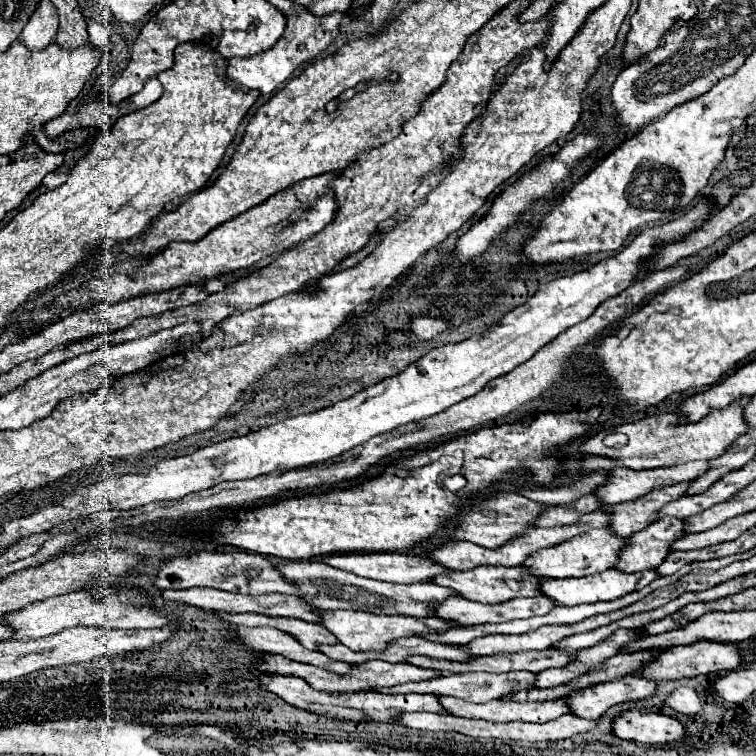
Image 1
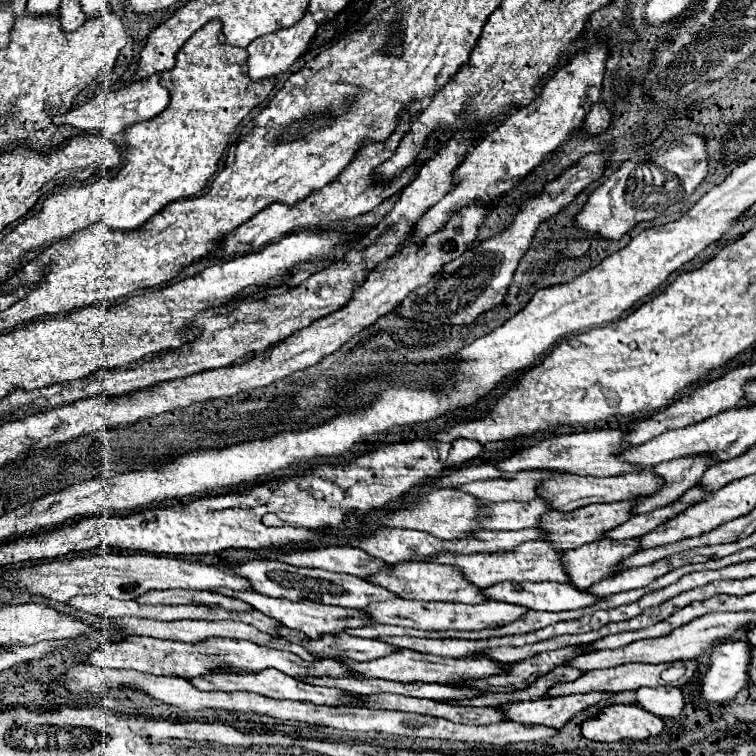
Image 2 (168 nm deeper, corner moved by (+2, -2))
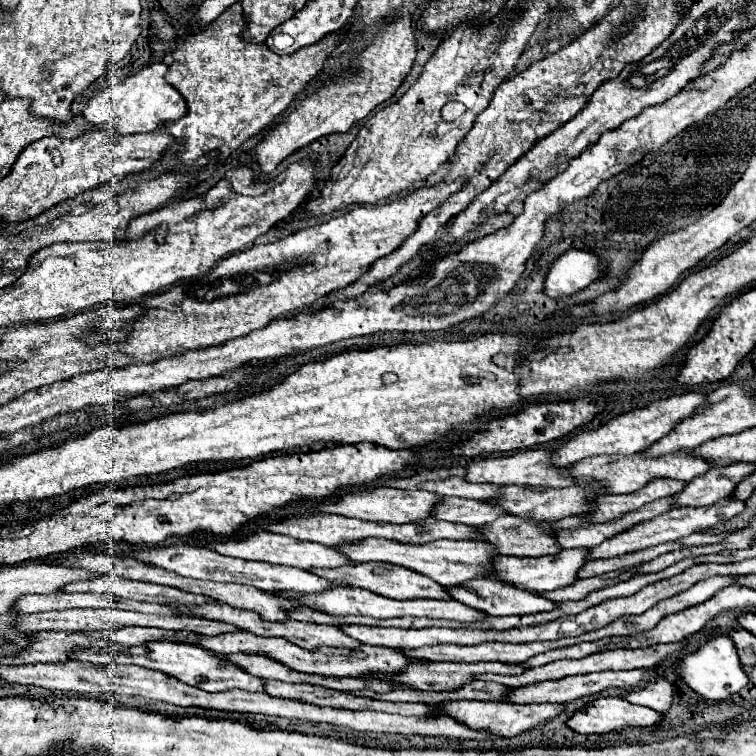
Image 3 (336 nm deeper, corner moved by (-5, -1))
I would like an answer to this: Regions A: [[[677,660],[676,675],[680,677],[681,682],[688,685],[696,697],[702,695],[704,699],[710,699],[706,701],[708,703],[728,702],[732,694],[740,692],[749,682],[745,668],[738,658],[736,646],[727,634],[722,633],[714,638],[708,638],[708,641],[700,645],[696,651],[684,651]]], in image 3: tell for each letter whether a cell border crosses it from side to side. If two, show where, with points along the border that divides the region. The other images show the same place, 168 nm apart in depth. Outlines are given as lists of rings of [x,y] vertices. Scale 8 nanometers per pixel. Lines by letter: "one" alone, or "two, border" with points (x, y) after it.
A: one

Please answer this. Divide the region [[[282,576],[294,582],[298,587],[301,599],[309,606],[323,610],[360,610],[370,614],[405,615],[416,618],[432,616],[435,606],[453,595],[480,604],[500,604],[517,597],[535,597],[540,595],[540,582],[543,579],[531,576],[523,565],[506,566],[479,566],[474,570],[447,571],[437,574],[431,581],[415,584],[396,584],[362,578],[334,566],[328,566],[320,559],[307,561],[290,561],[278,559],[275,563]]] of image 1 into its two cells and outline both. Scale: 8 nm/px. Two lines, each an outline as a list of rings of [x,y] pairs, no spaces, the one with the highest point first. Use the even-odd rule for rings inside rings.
[[[278,559],[275,563],[282,576],[294,582],[298,587],[301,599],[307,601],[309,606],[323,610],[360,610],[370,614],[405,615],[416,618],[432,616],[435,606],[443,600],[455,595],[449,588],[428,582],[415,584],[396,584],[362,578],[334,566],[328,566],[320,559],[307,561],[290,561]]]
[[[485,565],[474,570],[447,571],[443,574],[437,574],[431,578],[430,582],[449,588],[455,592],[455,595],[466,600],[480,604],[500,604],[500,602],[507,602],[507,600],[513,600],[517,597],[540,595],[540,582],[543,582],[543,579],[531,576],[531,573],[523,565],[515,567]]]

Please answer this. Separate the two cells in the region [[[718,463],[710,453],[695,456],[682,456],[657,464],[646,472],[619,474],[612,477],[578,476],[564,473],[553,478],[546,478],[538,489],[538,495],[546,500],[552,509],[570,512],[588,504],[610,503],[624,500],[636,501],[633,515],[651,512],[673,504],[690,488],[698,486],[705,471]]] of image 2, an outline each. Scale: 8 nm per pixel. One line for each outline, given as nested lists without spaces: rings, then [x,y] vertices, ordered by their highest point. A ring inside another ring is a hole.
[[[702,453],[695,456],[682,456],[652,467],[656,475],[662,476],[665,486],[651,496],[637,497],[633,515],[673,504],[674,500],[681,498],[690,488],[698,486],[705,471],[715,463],[718,463],[716,457],[712,457],[710,453]]]
[[[652,468],[646,472],[619,474],[612,477],[578,476],[564,473],[553,478],[546,478],[538,489],[538,495],[546,500],[552,509],[570,512],[588,504],[610,503],[624,500],[636,501],[637,497],[651,496],[664,488],[662,476],[656,475]]]

